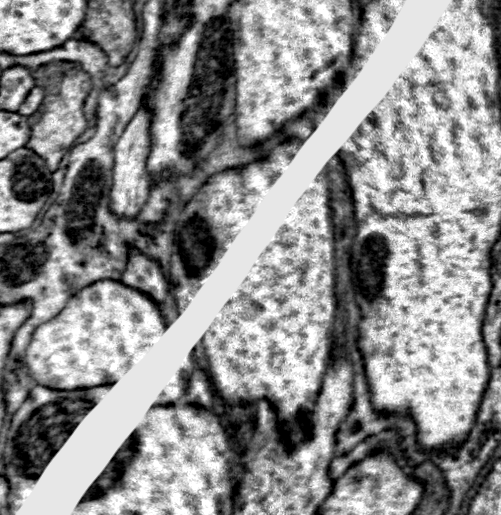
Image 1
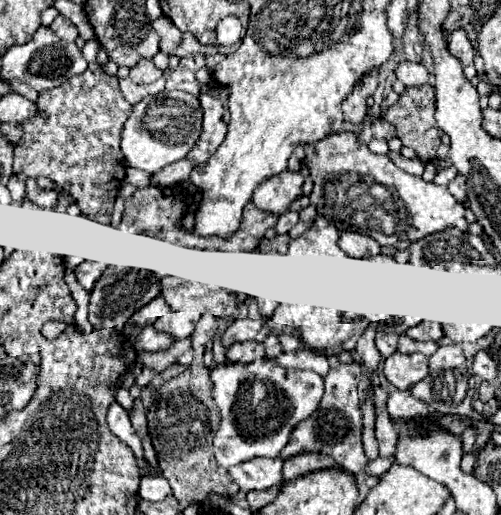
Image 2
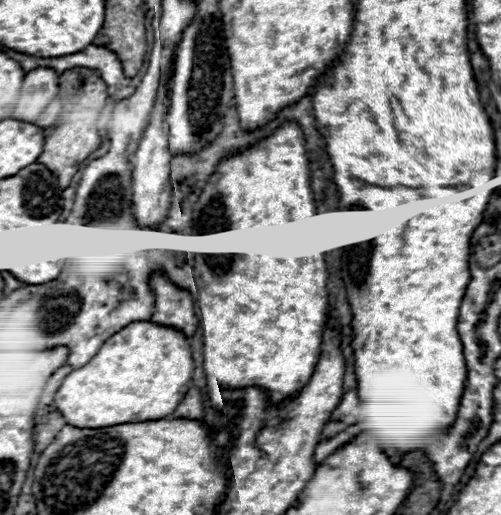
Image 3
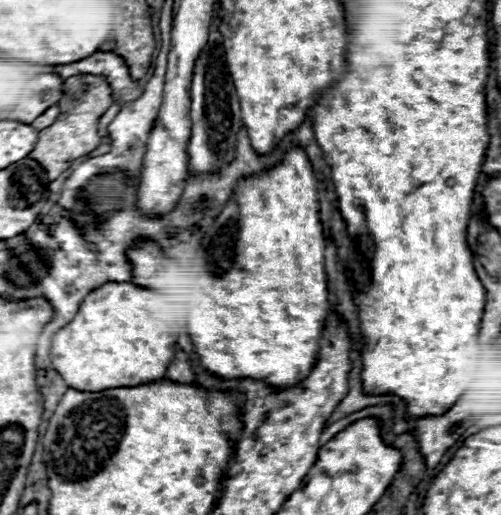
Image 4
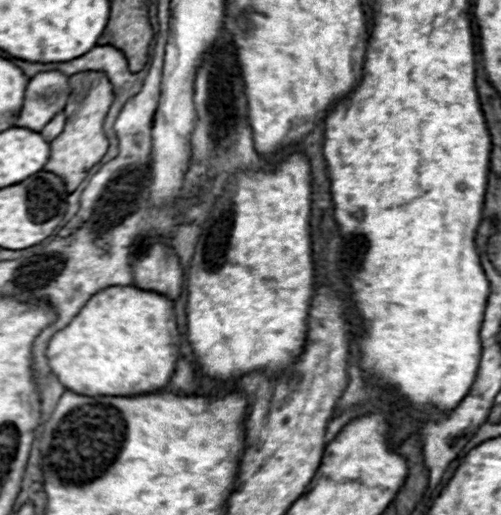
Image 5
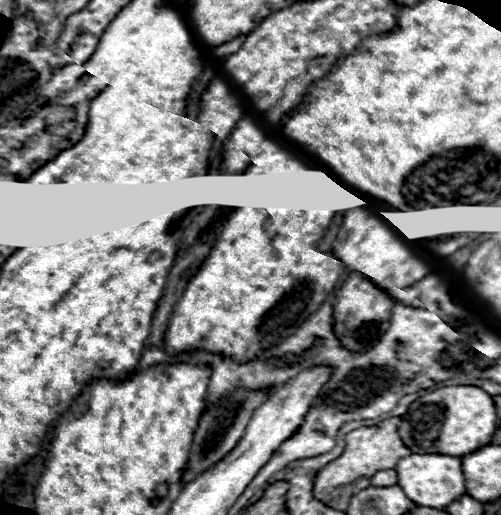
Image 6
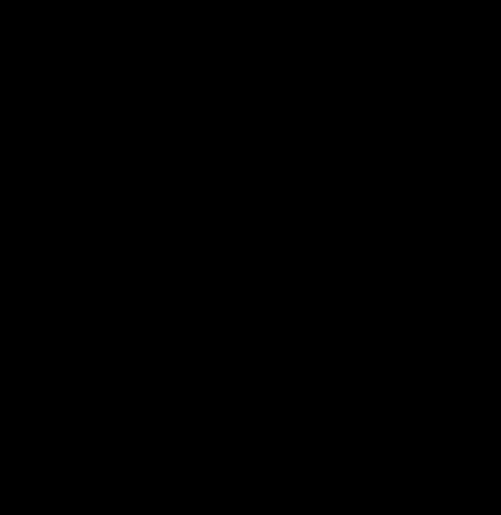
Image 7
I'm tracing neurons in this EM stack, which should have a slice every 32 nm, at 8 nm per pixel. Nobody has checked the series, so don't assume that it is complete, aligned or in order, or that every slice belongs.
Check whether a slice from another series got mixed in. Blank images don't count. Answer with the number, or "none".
2

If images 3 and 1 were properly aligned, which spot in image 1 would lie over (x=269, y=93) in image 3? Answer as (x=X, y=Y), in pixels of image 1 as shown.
(x=272, y=102)

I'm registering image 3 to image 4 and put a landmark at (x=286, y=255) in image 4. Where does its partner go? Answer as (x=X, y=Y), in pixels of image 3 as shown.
(x=275, y=214)

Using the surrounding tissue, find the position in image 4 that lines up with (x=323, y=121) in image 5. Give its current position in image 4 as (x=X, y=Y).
(x=308, y=108)

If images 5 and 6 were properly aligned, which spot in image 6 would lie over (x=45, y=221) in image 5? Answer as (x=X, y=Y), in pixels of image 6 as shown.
(x=435, y=402)

